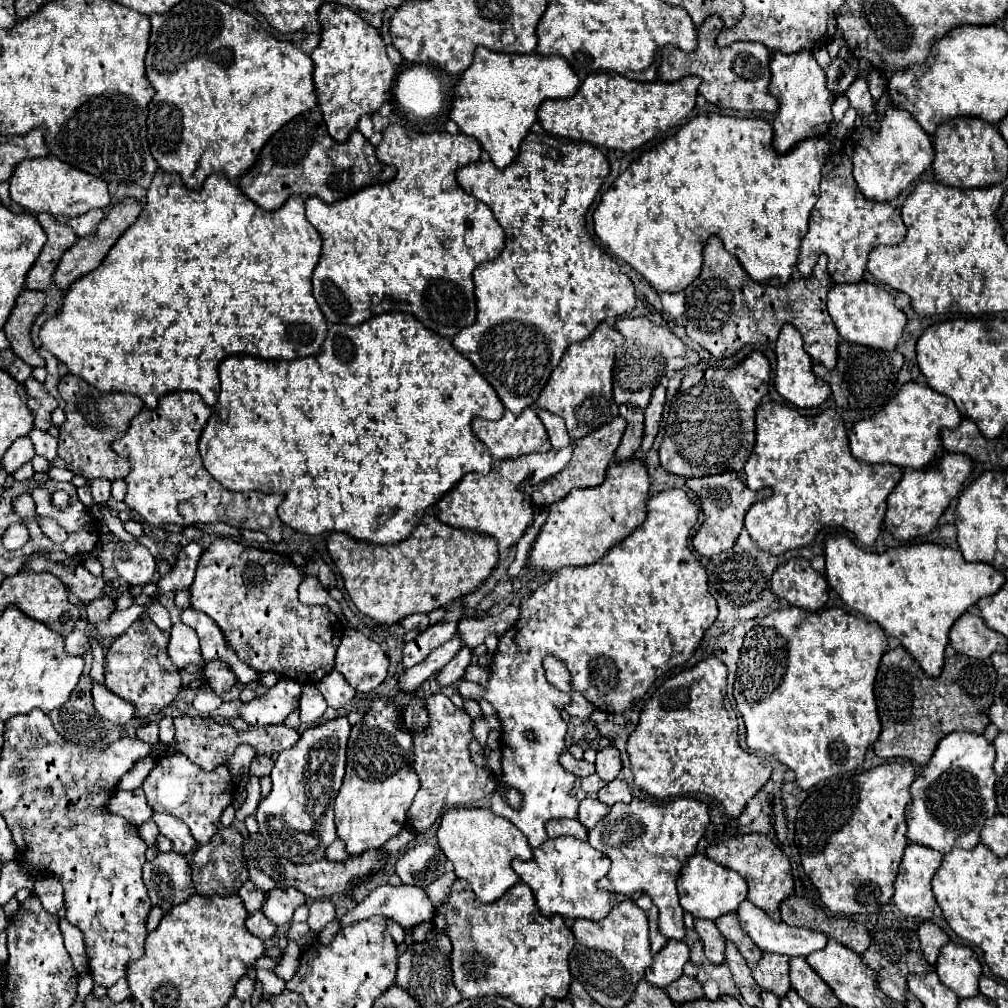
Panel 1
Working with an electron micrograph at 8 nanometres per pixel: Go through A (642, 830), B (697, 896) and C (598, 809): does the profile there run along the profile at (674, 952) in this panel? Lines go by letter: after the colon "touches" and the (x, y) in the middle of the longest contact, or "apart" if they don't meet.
A: touches (675, 939)
B: apart
C: apart

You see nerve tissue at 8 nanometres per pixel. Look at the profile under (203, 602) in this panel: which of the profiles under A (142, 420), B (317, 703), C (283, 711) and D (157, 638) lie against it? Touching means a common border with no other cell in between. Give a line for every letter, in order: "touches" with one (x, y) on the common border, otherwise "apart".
A: touches (251, 544)
B: touches (308, 682)
C: touches (291, 678)
D: apart

